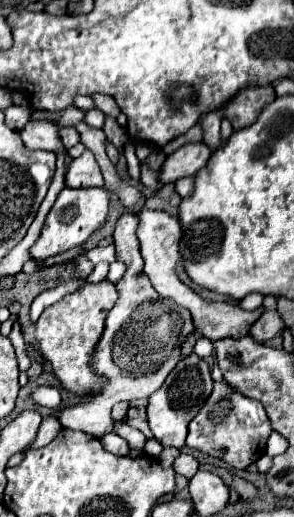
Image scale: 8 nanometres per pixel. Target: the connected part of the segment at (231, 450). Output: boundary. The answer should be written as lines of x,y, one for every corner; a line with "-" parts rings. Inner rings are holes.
215,382
213,394
189,424
187,446
201,450
209,456
221,458
237,470
245,470
249,464
257,462
265,454
265,442
269,434
271,422
261,402
243,398
237,390
227,386
227,382

